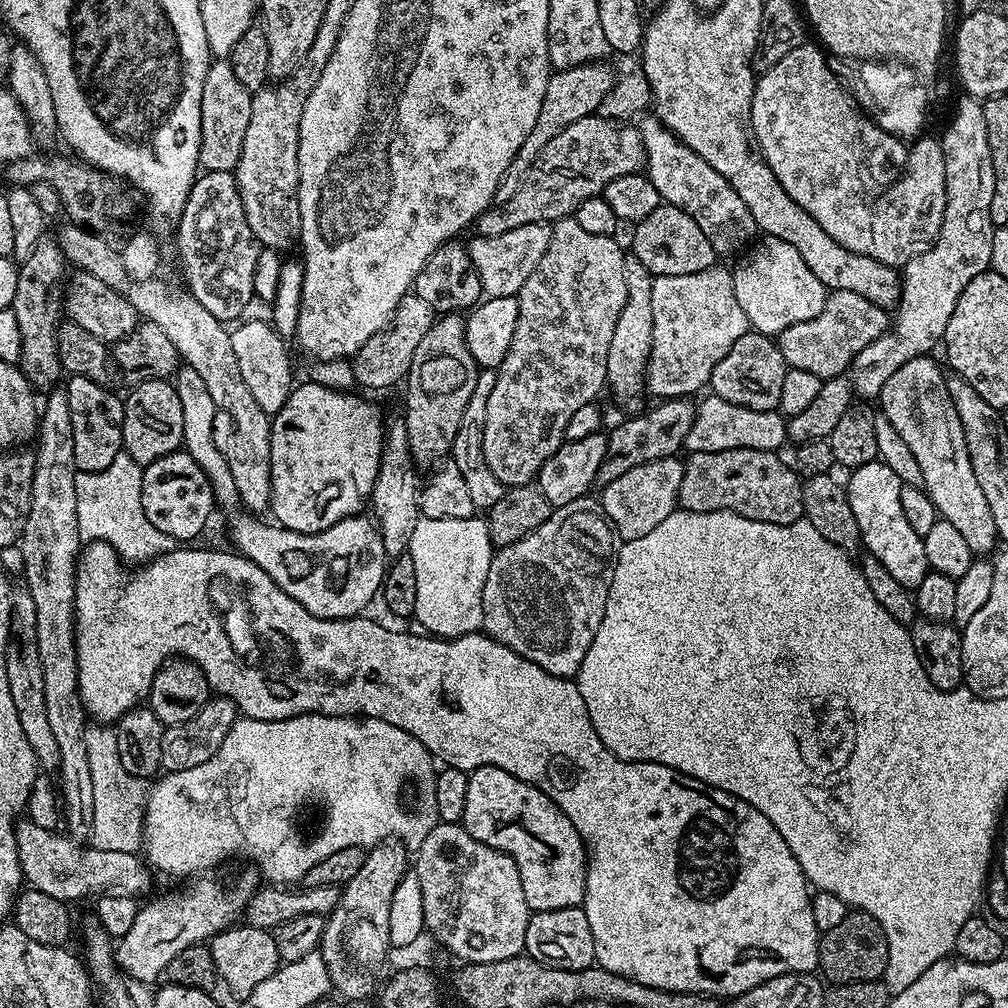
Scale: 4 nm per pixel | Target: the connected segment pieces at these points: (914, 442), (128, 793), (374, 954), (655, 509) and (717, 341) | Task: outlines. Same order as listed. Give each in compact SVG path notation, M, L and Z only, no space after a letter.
M931 355L919 356L906 362L906 366L902 366L895 372L886 382L886 386L882 386L878 397L879 411L890 422L890 426L894 426L894 430L898 430L902 442L906 442L906 446L910 446L910 451L914 454L918 467L922 470L923 489L934 502L939 519L950 522L950 526L954 526L961 532L962 539L966 541L966 546L970 546L973 554L988 554L998 544L994 517L990 515L990 505L986 502L986 497L982 494L977 479L974 478L970 455L967 454L966 437L947 389L945 369L943 367L940 369L932 359Z
M92 724L85 729L85 734L90 778L93 781L94 822L90 837L91 847L137 853L143 847L144 808L148 793L146 786L143 786L145 783L130 774L122 764L116 734L111 727Z
M385 842L367 849L362 870L358 870L358 874L343 885L340 901L326 917L324 936L318 951L326 962L333 989L337 993L340 991L348 1000L364 1000L381 987L388 952L393 951L390 942L390 904L394 899L394 890L398 890L398 882L402 882L409 868L410 852L403 843Z
M667 456L654 462L646 462L642 466L634 466L634 470L626 470L619 478L614 478L602 490L602 503L608 521L616 530L621 541L642 538L642 534L650 534L658 522L664 521L671 512L678 508L678 486L682 486L684 460L676 456Z
M717 266L698 274L657 276L654 286L654 342L648 359L646 388L656 398L688 398L707 385L714 366L730 346L750 330L746 313L734 298L731 271Z

